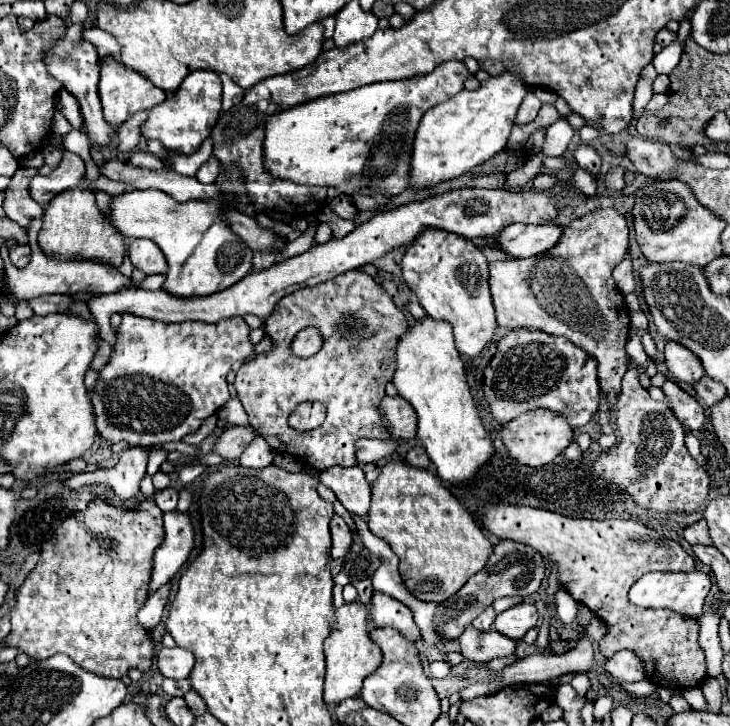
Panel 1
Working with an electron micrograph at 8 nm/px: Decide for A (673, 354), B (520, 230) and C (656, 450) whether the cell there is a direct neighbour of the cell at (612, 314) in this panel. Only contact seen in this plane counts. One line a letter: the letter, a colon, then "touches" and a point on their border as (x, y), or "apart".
A: apart
B: touches (541, 252)
C: touches (620, 387)

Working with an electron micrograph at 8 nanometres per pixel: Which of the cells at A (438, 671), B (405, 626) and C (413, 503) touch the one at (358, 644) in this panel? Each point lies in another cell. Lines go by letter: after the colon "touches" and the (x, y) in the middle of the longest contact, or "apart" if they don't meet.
A: apart
B: touches (369, 615)
C: apart

